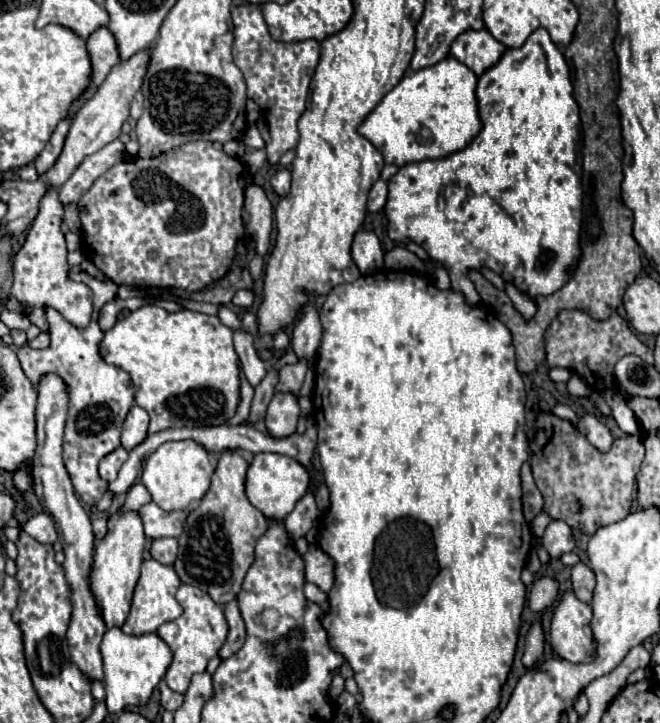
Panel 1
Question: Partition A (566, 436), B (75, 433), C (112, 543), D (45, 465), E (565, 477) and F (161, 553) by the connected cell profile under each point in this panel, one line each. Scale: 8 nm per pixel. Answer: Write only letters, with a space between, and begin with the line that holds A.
A E
B
C
D
F

